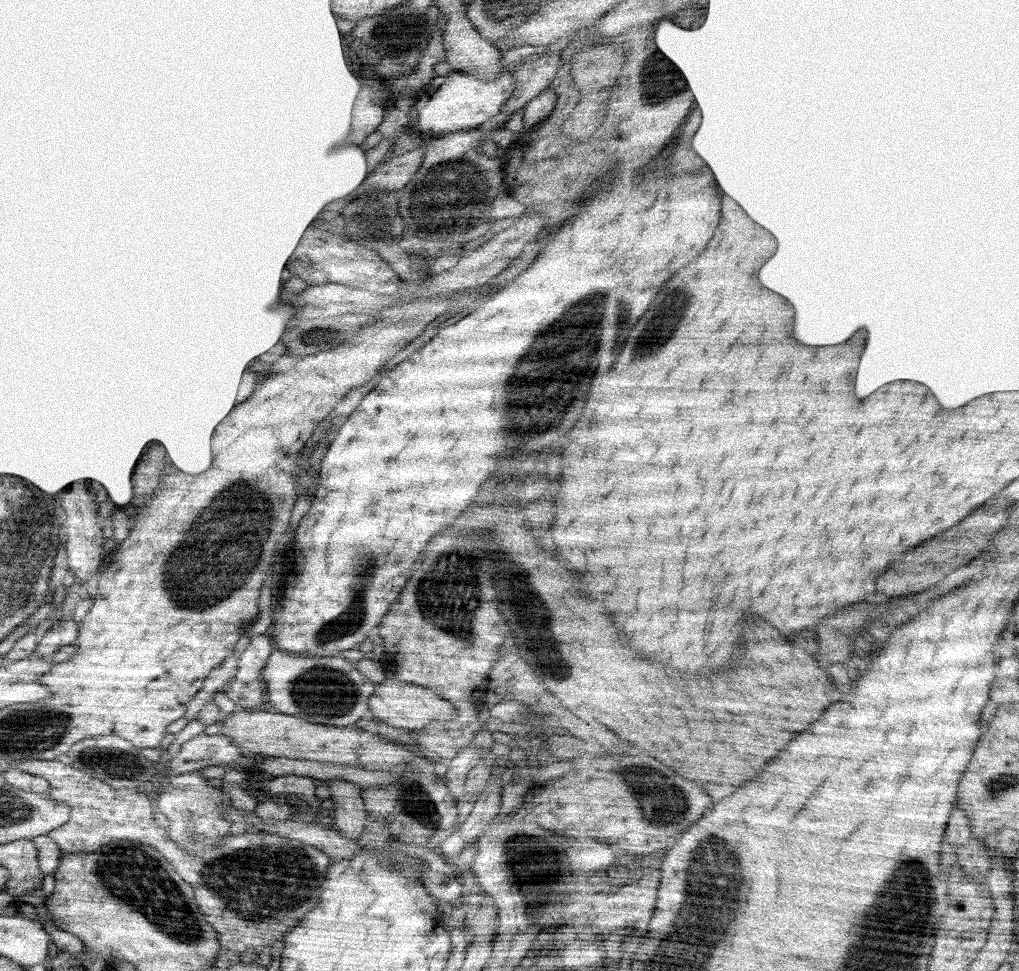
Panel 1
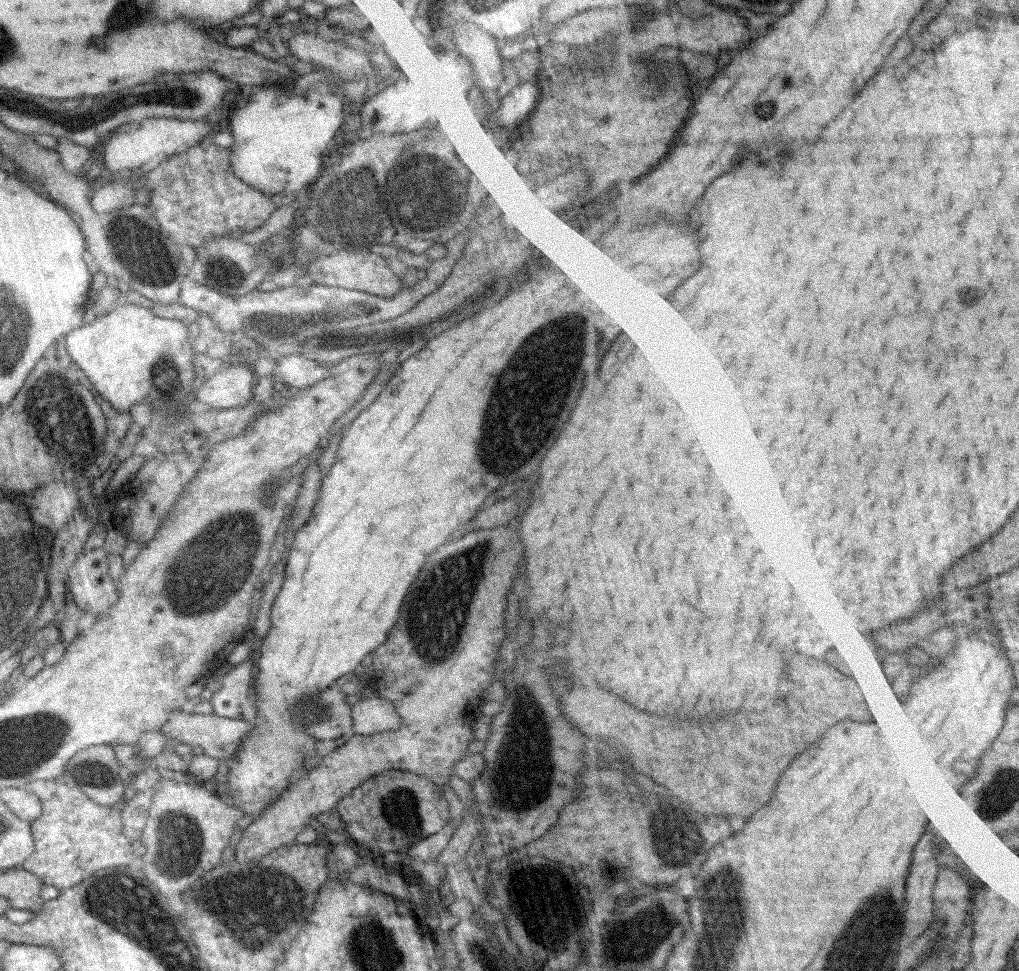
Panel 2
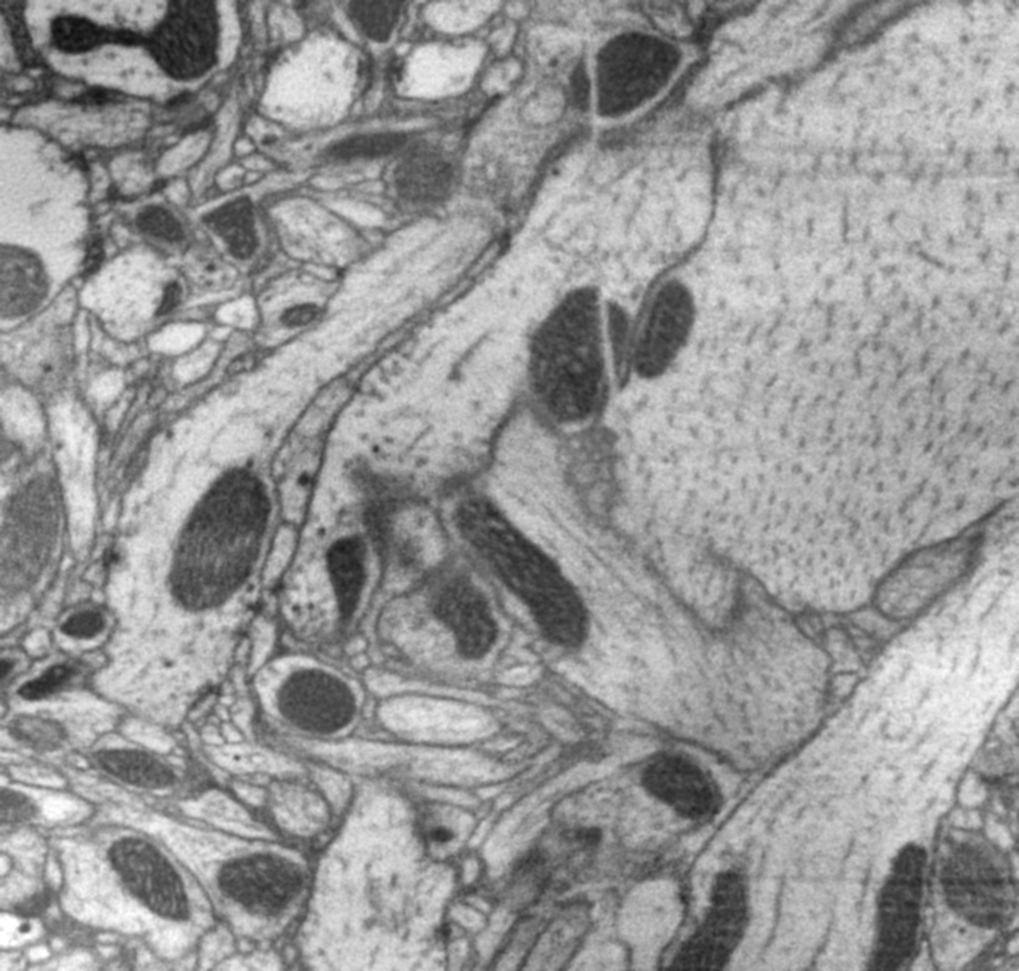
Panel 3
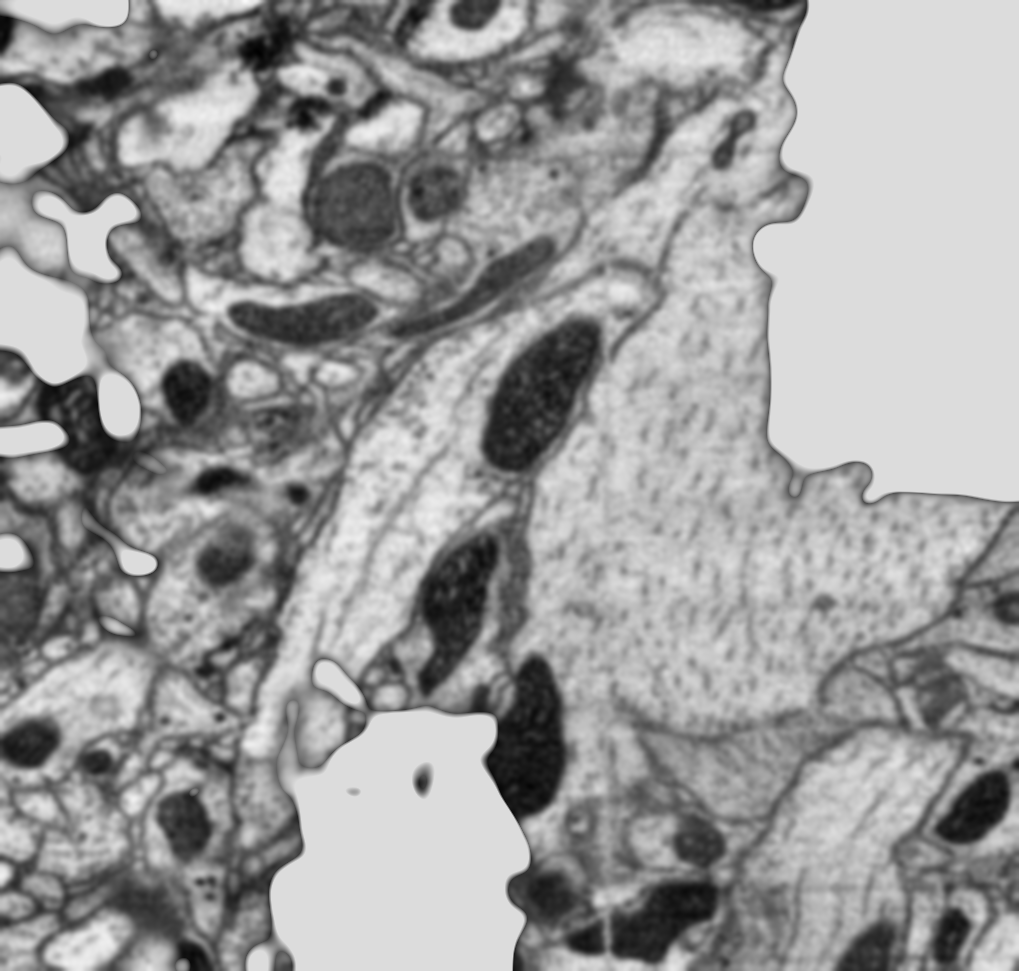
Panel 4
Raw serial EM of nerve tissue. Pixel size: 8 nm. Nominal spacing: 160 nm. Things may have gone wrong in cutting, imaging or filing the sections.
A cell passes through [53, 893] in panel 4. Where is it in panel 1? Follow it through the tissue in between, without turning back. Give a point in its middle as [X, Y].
[20, 858]

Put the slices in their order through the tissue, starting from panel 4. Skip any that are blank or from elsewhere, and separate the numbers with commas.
4, 2, 1, 3

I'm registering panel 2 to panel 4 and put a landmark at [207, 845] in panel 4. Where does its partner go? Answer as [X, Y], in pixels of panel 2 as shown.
[196, 853]

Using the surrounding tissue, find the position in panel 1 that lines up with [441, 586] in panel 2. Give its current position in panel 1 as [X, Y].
[454, 566]

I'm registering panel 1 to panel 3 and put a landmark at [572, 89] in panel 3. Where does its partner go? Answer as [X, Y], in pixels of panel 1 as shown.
[616, 96]

